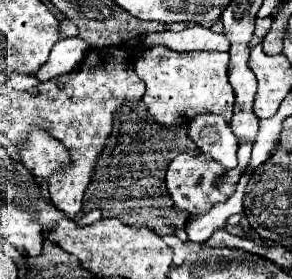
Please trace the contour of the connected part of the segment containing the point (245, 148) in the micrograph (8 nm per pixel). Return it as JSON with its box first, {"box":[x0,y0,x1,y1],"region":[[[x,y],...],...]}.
{"box":[235,141,251,171],"region":[[[239,141],[239,151],[237,151],[237,157],[239,157],[239,165],[235,169],[243,171],[249,163],[249,157],[251,157],[251,141]]]}

